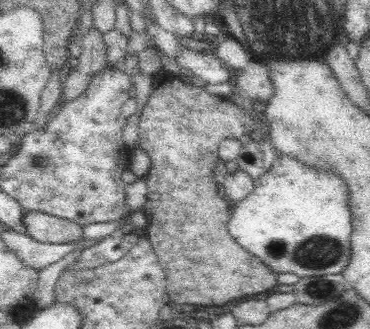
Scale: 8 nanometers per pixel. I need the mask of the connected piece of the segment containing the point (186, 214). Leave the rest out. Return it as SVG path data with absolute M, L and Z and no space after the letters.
M162 70L154 75L152 89L138 122L140 143L137 151L148 154L152 160L152 168L145 176L148 192L142 211L147 218L146 238L152 244L166 274L167 292L170 294L167 301L220 306L235 298L237 300L242 296L270 290L279 284L278 273L270 270L257 256L250 256L246 250L242 250L232 238L228 238L226 226L230 220L230 210L226 198L218 195L214 181L220 141L224 138L240 139L244 135L251 135L256 121L228 98L213 96L204 87L186 84L174 73Z

